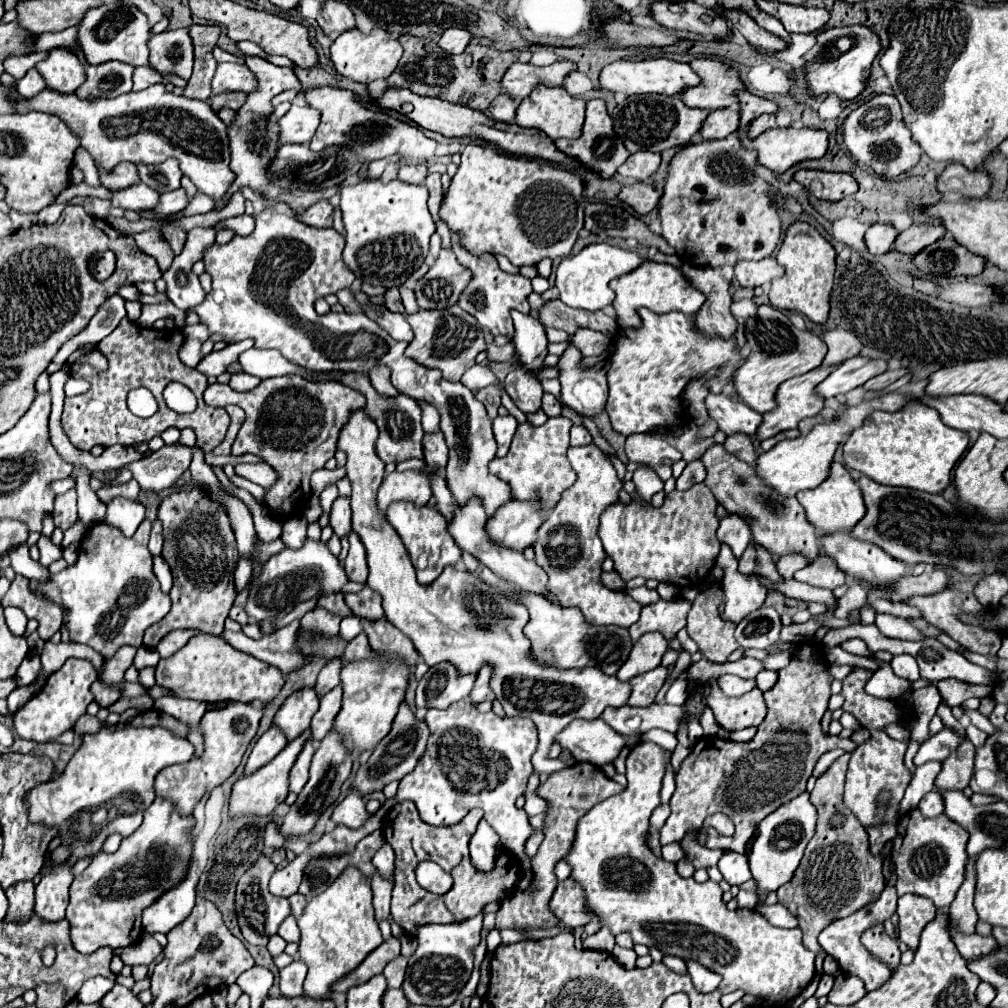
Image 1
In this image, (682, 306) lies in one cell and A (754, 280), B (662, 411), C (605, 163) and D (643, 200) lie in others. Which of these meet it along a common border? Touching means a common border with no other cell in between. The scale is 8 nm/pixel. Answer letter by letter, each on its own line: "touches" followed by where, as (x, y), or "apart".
A: apart
B: touches (655, 313)
C: apart
D: apart

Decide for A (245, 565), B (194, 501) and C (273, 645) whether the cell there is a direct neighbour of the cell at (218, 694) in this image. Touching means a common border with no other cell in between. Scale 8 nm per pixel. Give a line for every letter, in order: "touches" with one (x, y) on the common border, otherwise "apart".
A: apart
B: touches (209, 633)
C: touches (252, 655)

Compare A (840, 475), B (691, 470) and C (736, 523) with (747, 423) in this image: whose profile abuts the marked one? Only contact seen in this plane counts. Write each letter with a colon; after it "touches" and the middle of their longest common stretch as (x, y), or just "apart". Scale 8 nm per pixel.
A: apart
B: apart
C: apart

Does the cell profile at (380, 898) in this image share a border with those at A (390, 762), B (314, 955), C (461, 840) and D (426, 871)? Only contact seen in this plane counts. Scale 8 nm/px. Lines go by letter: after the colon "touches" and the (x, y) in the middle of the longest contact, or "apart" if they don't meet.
A: apart
B: touches (372, 902)
C: touches (390, 898)
D: apart

